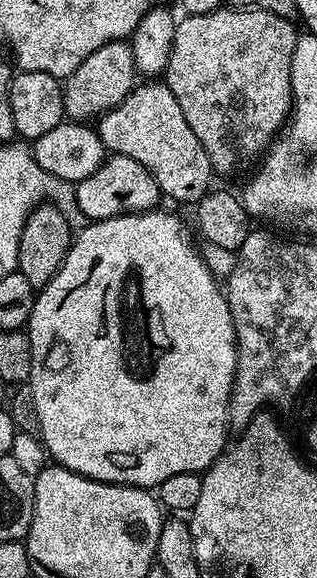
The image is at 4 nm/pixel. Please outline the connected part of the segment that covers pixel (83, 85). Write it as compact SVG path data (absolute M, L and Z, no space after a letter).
M131 41L102 44L102 48L98 48L98 52L90 52L90 56L86 56L86 60L82 60L82 64L78 64L78 68L74 68L74 72L63 83L65 115L82 123L99 119L100 115L122 104L137 82Z

